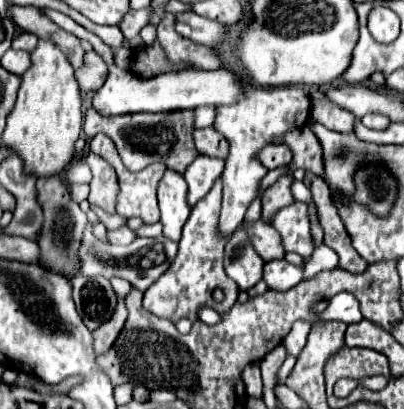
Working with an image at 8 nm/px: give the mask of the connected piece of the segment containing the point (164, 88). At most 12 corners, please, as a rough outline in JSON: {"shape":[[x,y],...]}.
{"shape":[[113,65],[101,115],[179,111],[239,99],[231,71],[181,69],[147,81]]}

